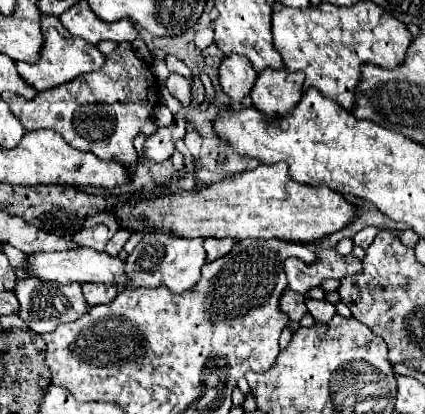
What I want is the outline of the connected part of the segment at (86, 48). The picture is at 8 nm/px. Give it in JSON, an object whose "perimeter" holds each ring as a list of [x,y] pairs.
{"perimeter":[[[42,16],[40,28],[42,28],[44,44],[42,44],[42,52],[40,52],[38,62],[34,62],[34,64],[16,62],[16,68],[18,68],[20,76],[22,76],[24,82],[28,82],[34,90],[48,90],[48,88],[60,86],[60,84],[64,84],[64,82],[80,76],[80,74],[100,70],[100,66],[104,64],[104,54],[100,54],[96,46],[84,42],[82,38],[72,36],[72,34],[62,26],[59,18],[56,18],[56,16]]]}

